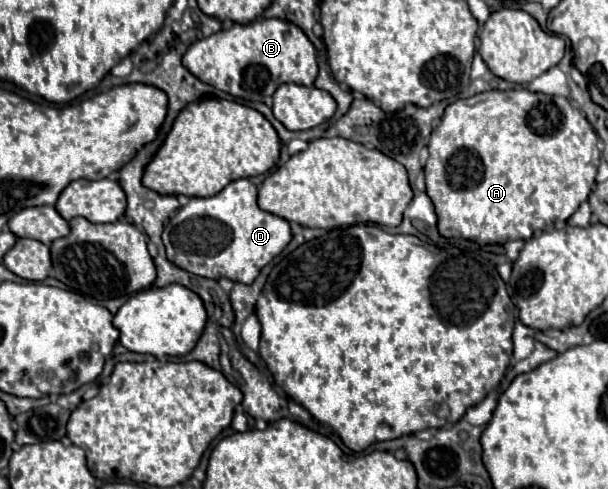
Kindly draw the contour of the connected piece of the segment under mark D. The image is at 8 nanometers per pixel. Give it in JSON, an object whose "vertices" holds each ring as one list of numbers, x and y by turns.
{"vertices":[[249,180,229,182,219,194,209,198,191,198,163,232,167,258,173,264,203,278,229,278,241,284,253,284,261,268,279,256,291,238,285,218,259,208,257,188]]}

